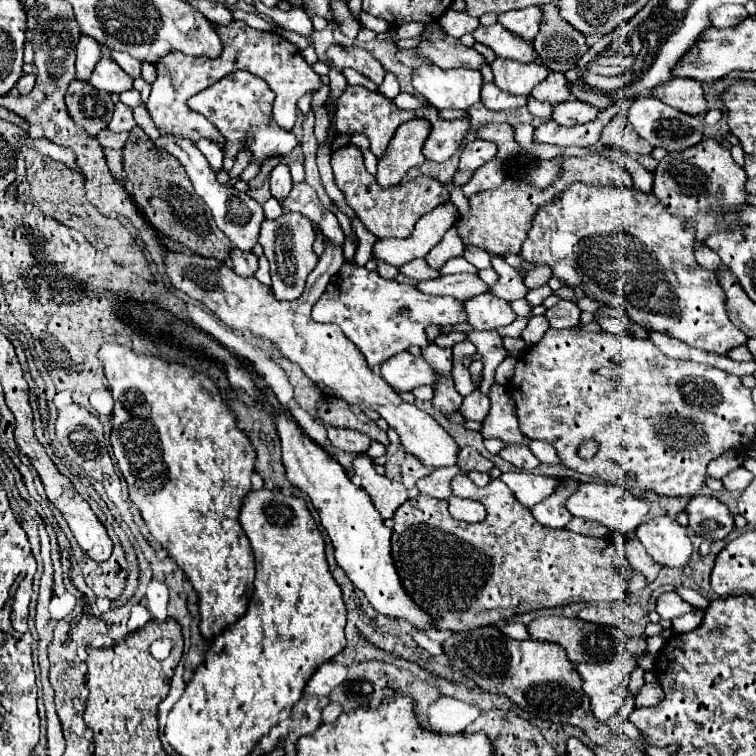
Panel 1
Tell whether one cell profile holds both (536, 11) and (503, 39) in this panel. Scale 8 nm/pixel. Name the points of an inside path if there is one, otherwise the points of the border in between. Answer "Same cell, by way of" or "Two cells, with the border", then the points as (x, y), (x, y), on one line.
Two cells, with the border (498, 23), (500, 23), (504, 28), (510, 30), (510, 32), (513, 32), (515, 35), (521, 36), (524, 40), (533, 41)

